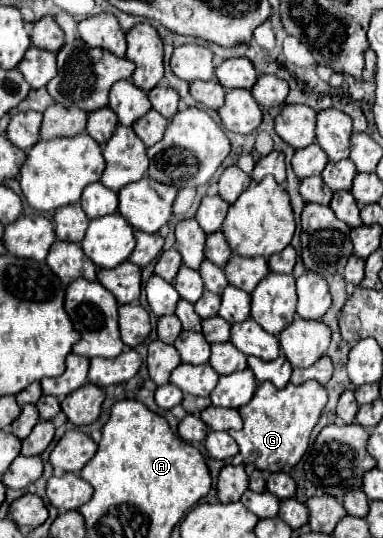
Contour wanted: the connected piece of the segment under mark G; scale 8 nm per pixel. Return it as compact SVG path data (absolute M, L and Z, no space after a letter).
M306 381L302 385L288 383L284 389L272 387L272 383L260 383L252 401L240 407L244 429L232 429L228 433L236 439L246 465L250 463L260 471L276 473L284 467L294 467L302 459L326 401L326 389L316 381Z

